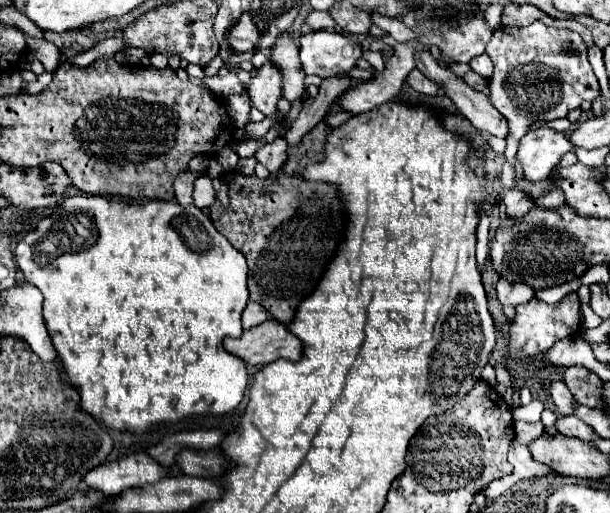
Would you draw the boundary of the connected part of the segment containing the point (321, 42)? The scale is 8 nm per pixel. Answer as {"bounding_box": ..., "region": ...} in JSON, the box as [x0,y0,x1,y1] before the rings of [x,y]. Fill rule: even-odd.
{"bounding_box":[299,29,361,77],"region":[[[319,29],[301,35],[299,57],[307,75],[333,77],[355,65],[361,57],[361,47],[341,33]]]}

